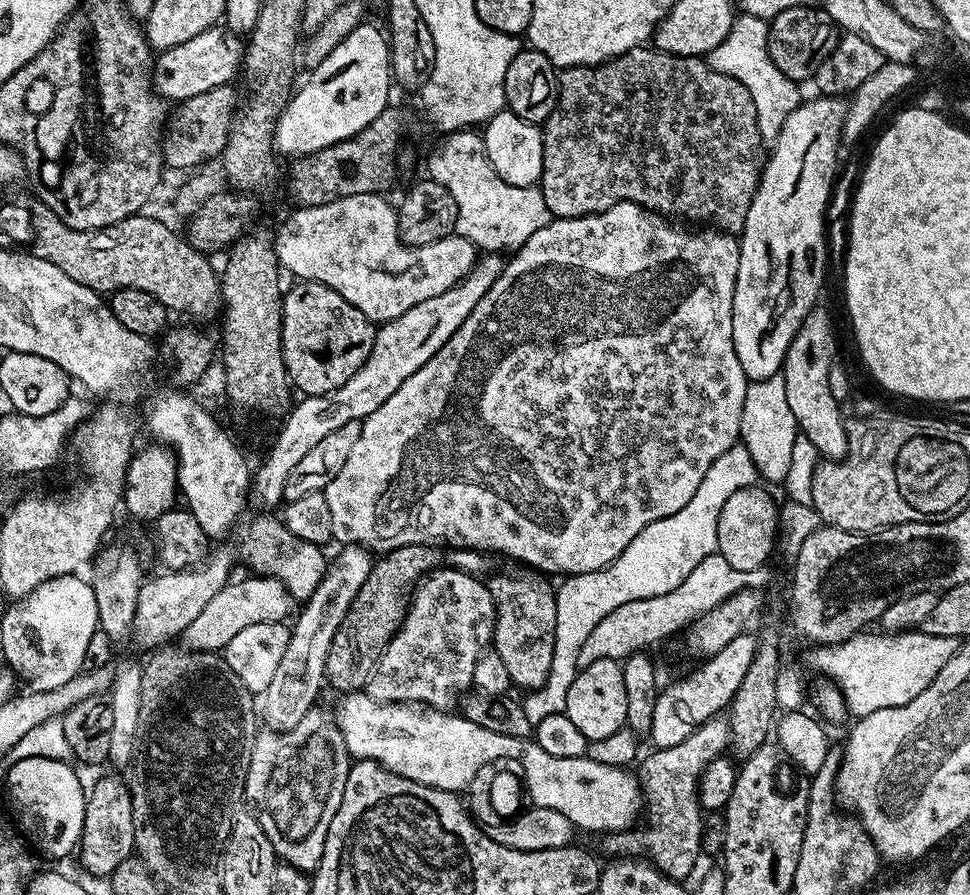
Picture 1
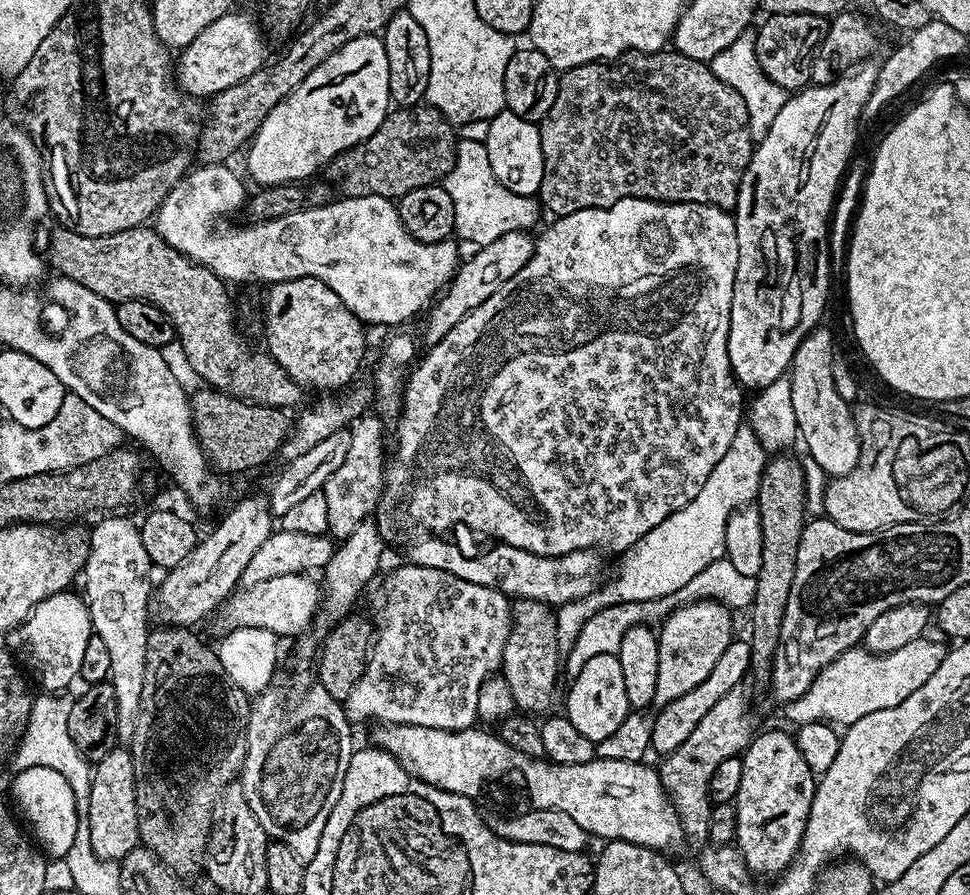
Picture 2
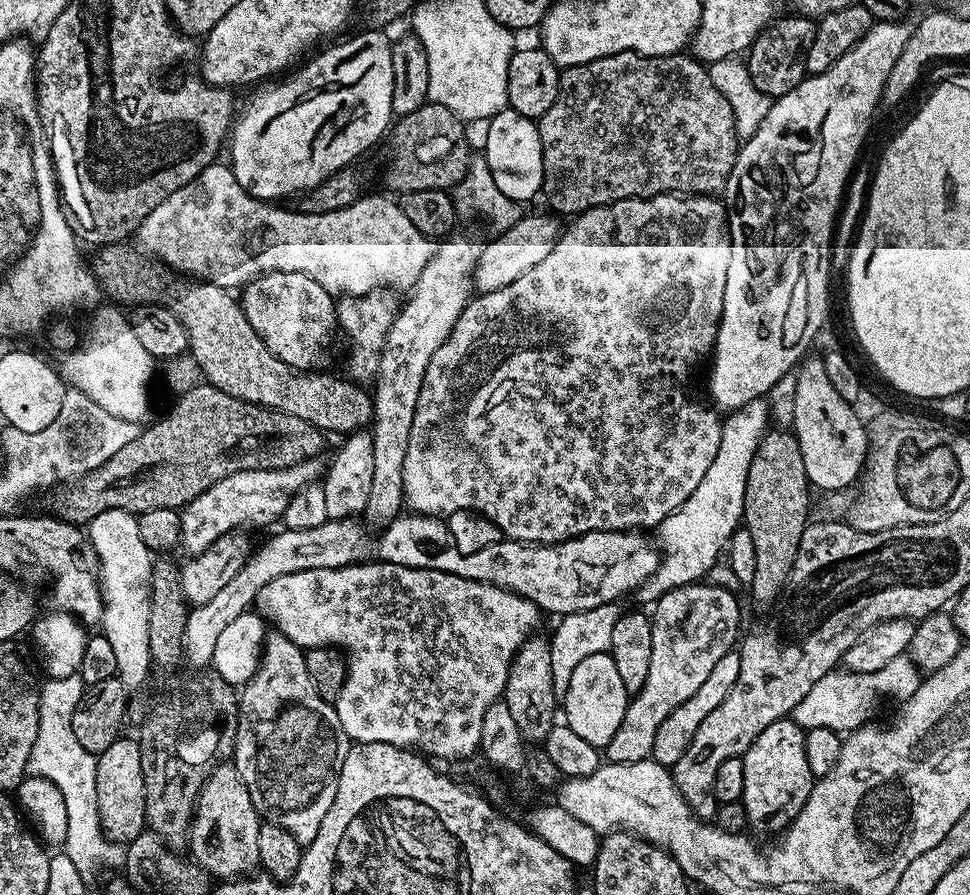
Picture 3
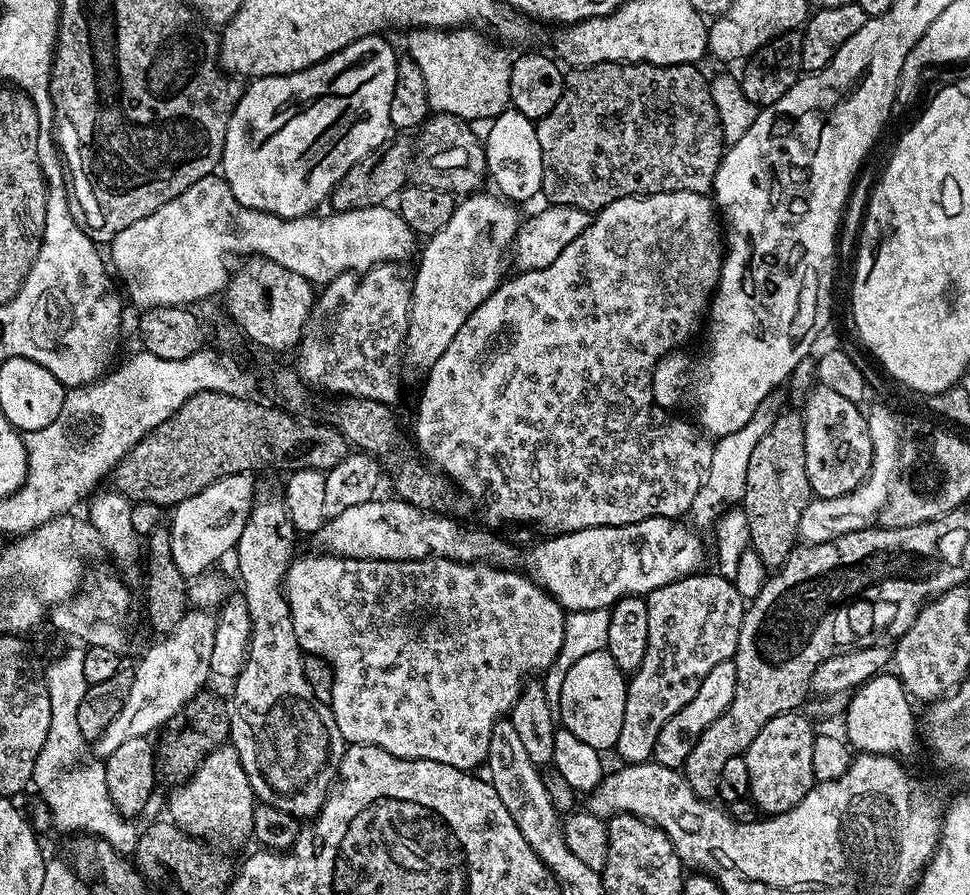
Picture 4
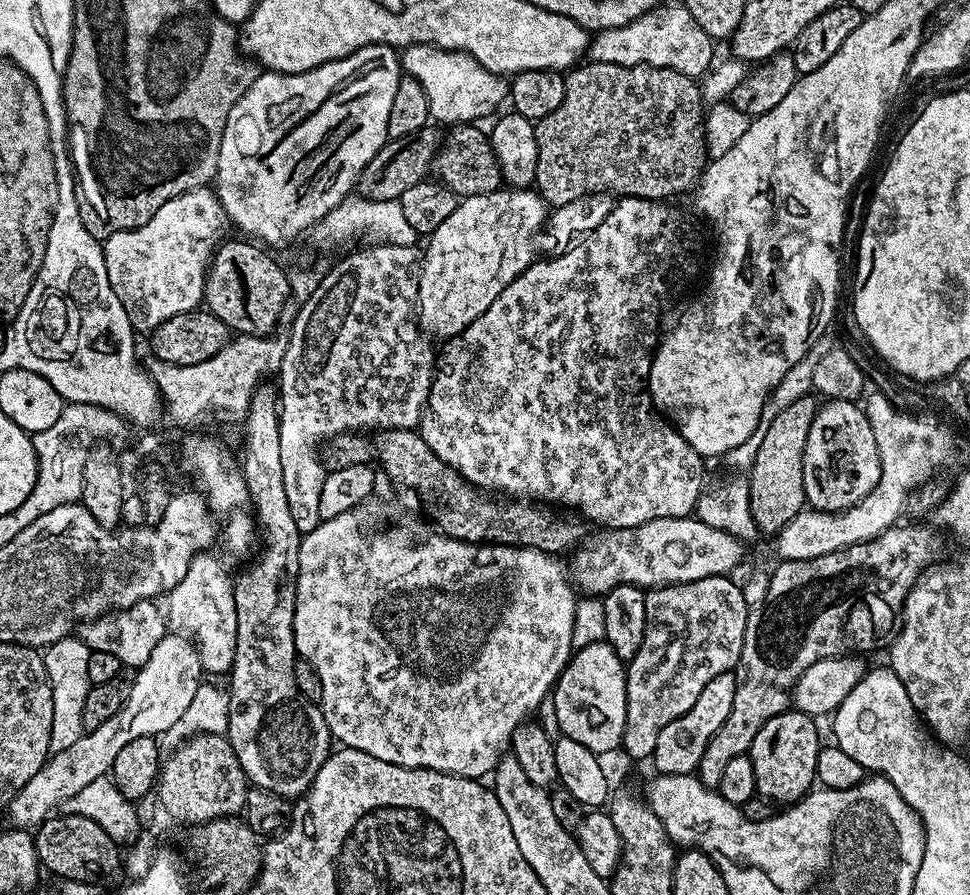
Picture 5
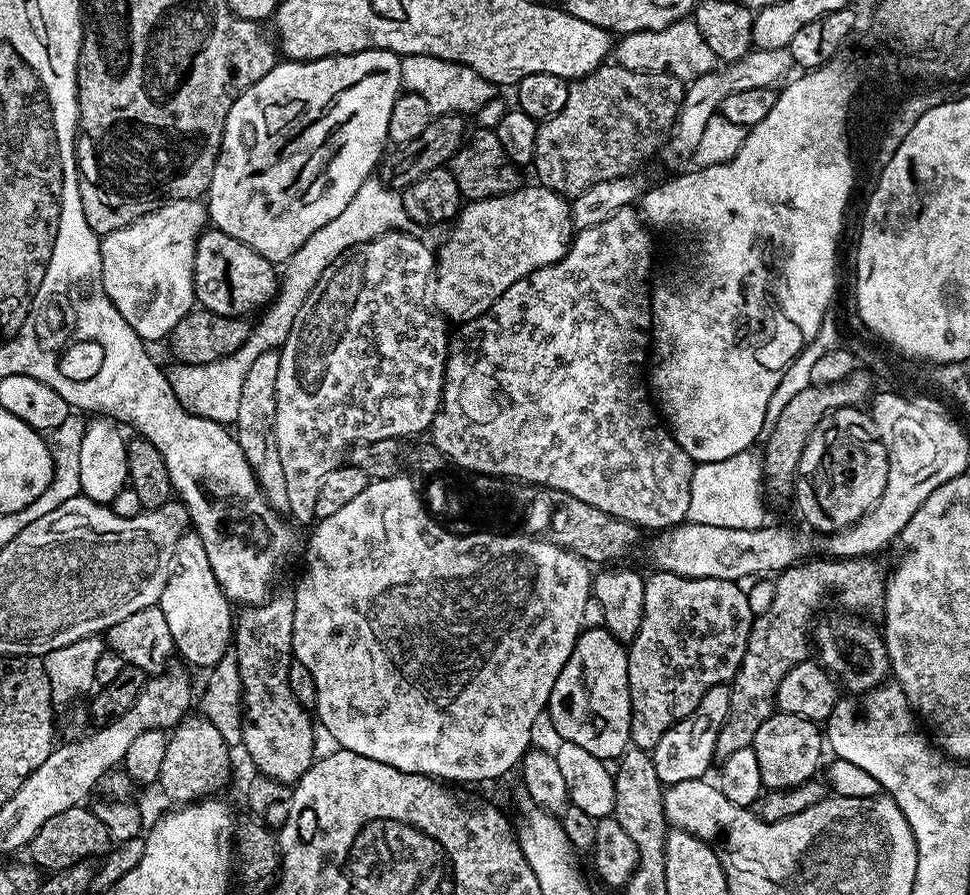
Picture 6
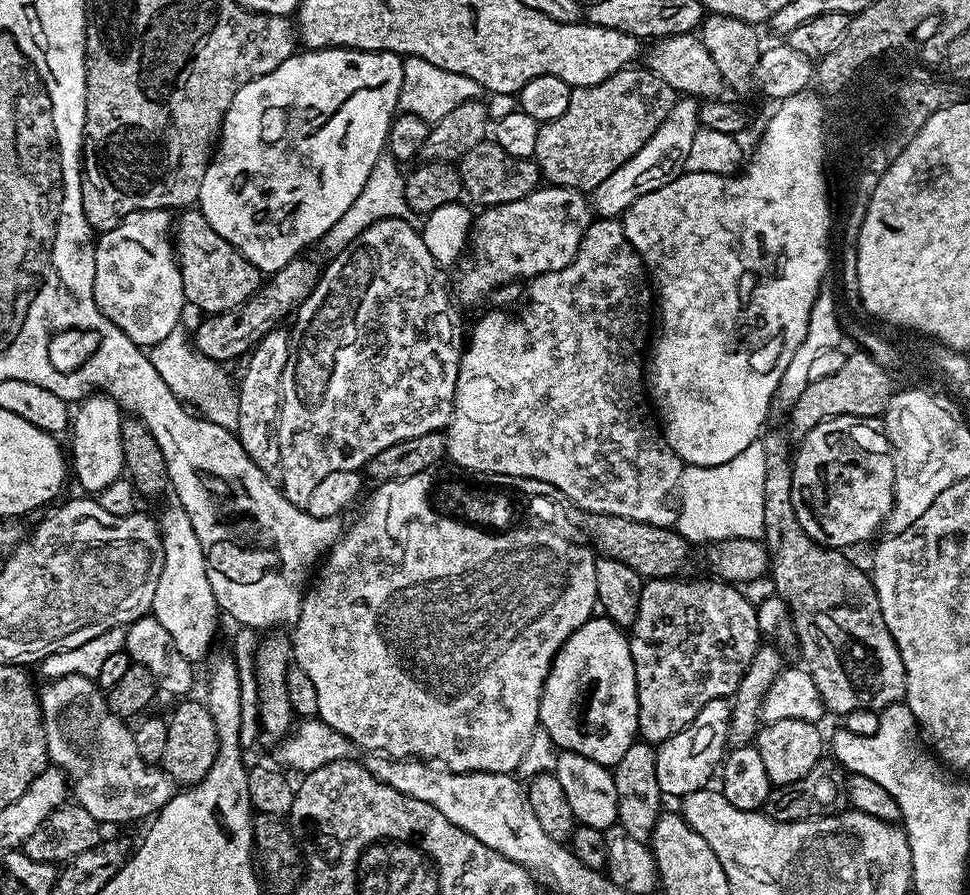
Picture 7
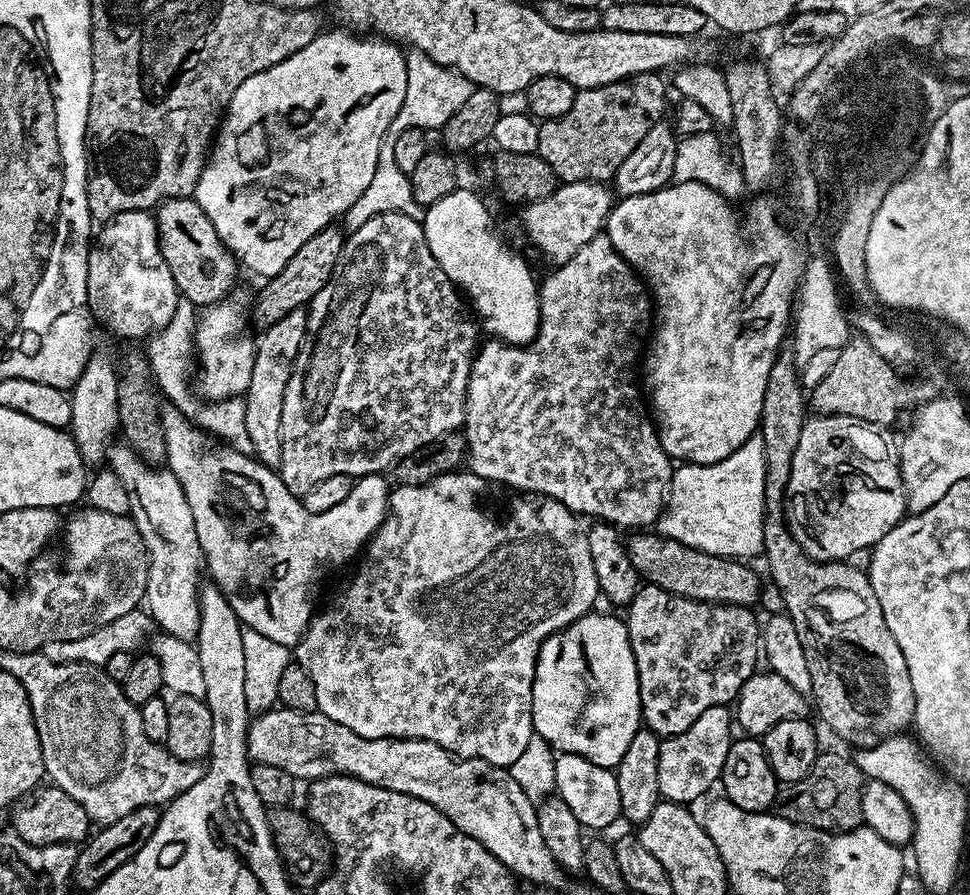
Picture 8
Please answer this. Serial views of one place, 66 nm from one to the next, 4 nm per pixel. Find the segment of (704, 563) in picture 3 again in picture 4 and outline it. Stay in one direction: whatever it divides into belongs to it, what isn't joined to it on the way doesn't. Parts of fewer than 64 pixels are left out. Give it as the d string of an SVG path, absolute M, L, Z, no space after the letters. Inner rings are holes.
M779 391L771 392L762 402L758 402L758 410L754 410L754 418L742 426L742 430L734 430L734 434L719 437L715 441L712 449L712 465L704 478L704 484L694 494L694 502L690 509L691 523L697 529L710 529L717 523L728 509L735 508L741 503L743 492L746 490L746 470L750 461L750 454L754 451L754 446L758 445L762 436L767 434L770 426L780 414L785 411L785 397L780 397Z

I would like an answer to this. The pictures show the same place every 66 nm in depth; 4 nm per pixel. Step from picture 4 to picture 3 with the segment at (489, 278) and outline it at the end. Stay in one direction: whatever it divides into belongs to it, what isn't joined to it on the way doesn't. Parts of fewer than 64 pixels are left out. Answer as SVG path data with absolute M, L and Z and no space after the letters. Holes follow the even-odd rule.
M449 237L437 245L434 258L409 293L406 304L401 305L387 332L379 370L374 378L373 423L370 428L374 450L374 474L371 476L370 494L362 518L372 526L382 528L401 515L404 506L403 466L412 419L415 417L422 378L425 377L434 351L457 329L462 310L474 296L474 274L480 260L481 245L466 238Z

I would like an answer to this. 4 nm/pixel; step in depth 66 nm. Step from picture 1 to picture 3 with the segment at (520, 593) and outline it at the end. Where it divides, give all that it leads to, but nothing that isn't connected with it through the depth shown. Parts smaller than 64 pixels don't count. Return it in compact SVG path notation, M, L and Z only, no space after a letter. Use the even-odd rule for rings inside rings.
M540 634L525 640L513 656L502 699L506 706L510 706L510 714L518 725L521 739L529 745L543 745L558 716L558 697L554 694L554 679L551 673L551 646Z

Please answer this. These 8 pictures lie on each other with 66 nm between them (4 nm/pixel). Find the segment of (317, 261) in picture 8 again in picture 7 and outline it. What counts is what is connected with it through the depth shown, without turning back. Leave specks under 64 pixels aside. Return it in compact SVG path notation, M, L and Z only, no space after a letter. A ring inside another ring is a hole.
M299 256L287 263L282 270L273 273L262 285L257 292L252 295L246 302L242 304L238 309L230 312L213 313L207 315L196 328L196 332L193 331L192 341L196 351L212 359L218 363L228 364L230 360L234 360L238 357L240 359L247 355L248 352L255 347L258 341L265 336L266 333L272 332L287 315L288 317L293 313L296 307L299 307L302 301L305 300L312 292L312 289L320 279L321 267L307 256Z

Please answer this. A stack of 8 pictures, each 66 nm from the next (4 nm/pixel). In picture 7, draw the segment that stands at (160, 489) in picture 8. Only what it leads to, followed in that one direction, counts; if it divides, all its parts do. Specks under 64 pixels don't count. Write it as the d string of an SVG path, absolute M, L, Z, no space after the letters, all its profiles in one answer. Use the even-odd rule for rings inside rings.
M179 506L171 507L158 516L164 561L162 574L158 574L158 587L154 590L151 615L155 616L158 622L162 622L166 634L174 638L174 646L178 646L178 654L182 654L182 658L199 662L209 655L213 647L211 644L216 636L218 609L214 590L206 574L202 542L198 542L198 534L194 534L194 526L190 526L186 510Z

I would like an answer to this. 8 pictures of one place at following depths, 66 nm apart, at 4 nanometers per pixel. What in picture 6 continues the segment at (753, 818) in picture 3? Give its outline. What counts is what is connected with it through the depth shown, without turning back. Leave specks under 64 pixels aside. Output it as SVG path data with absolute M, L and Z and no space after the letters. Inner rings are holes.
M776 710L766 722L762 722L762 726L758 726L751 748L758 758L758 771L762 774L765 789L793 788L817 775L820 751L825 751L826 740L817 721Z

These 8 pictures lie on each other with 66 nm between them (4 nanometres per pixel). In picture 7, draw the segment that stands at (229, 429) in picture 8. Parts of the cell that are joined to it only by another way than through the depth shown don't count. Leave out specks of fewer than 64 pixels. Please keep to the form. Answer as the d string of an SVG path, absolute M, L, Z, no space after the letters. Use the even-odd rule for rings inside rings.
M183 325L175 327L162 341L152 345L148 352L151 365L185 405L191 406L203 419L235 431L238 424L238 398L230 392L228 396L228 368L197 352L185 330Z

